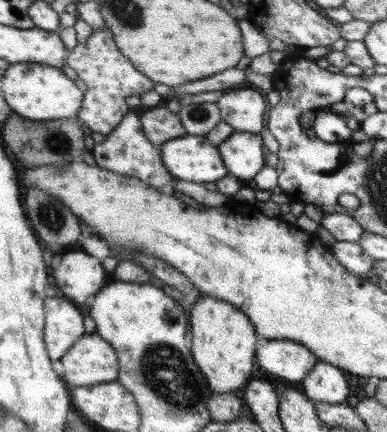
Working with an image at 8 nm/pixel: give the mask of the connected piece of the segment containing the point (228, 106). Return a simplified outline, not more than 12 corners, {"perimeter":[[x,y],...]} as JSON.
{"perimeter":[[252,86],[225,91],[215,104],[234,132],[259,133],[269,108]]}

